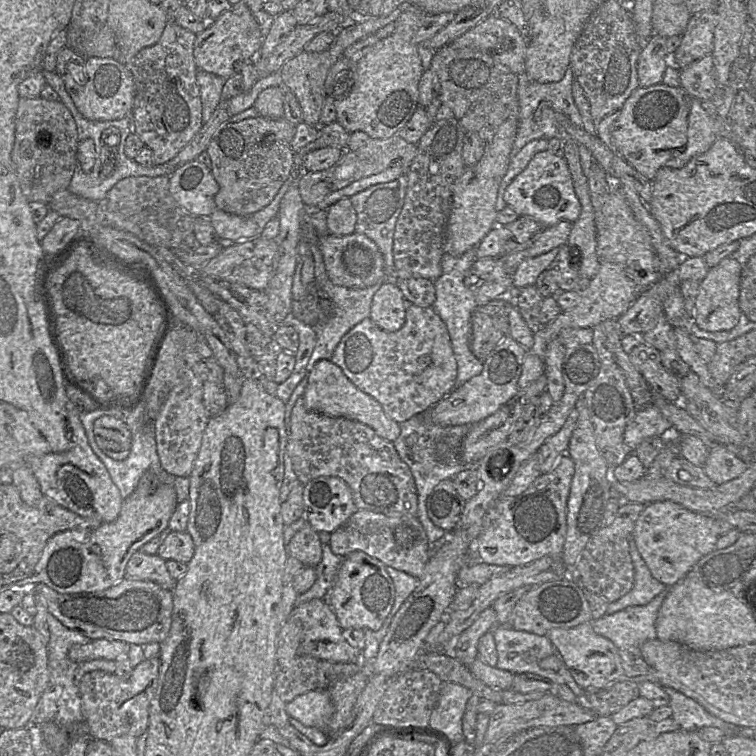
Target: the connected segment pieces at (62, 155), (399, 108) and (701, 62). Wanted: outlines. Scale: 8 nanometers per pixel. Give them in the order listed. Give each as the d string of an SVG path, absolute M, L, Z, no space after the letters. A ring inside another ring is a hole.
M40 97L19 98L11 160L21 191L29 202L48 204L56 192L68 189L78 165L78 144L76 123L64 104Z
M411 5L407 10L403 11L399 17L396 19L395 23L395 30L393 33L384 38L379 40L379 42L373 47L373 49L367 53L356 65L356 79L354 82L354 85L352 87L352 90L350 94L342 99L342 100L335 100L335 106L337 111L337 118L336 121L338 121L346 131L348 131L350 134L355 131L363 131L369 135L372 139L388 139L392 137L393 135L396 135L397 132L402 129L407 122L411 119L412 115L414 114L419 104L419 81L422 77L422 74L424 72L422 61L420 58L420 55L418 53L417 45L412 44L411 40L416 31L420 28L422 25L425 17L426 12L420 9L419 7L415 5Z
M706 55L679 70L680 87L700 101L711 100L718 93L713 57Z

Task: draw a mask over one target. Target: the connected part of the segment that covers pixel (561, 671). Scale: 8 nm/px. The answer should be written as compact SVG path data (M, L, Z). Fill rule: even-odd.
M500 623L492 630L492 633L497 651L497 663L495 667L514 674L533 673L548 679L552 684L565 684L580 702L584 702L587 693L577 685L571 674L567 671L564 662L559 660L559 668L557 670L545 669L540 666L541 660L554 655L557 651L546 635L540 636L534 633L516 630L512 627L501 627Z

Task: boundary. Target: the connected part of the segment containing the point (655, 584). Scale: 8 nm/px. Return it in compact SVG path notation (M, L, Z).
M629 535L629 551L634 566L634 584L632 589L614 602L608 603L606 613L614 614L629 606L648 604L655 596L667 588L656 580L641 557L633 535Z

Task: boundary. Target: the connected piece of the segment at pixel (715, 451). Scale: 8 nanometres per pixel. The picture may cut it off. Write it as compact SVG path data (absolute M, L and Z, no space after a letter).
M719 445L710 449L702 467L716 485L721 485L739 477L748 466L749 464L736 455L732 448Z

